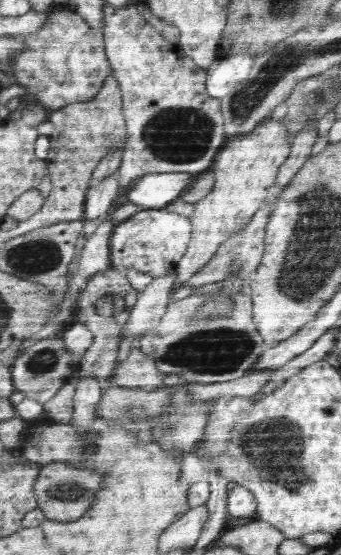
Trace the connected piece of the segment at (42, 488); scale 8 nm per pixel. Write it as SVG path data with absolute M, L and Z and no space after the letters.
M53 462L42 466L35 481L35 496L37 496L38 508L43 511L47 520L55 522L72 522L87 513L87 509L93 505L95 493L103 485L103 473L101 471L77 468L65 462Z

